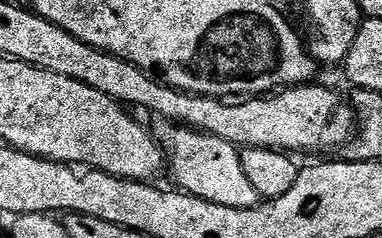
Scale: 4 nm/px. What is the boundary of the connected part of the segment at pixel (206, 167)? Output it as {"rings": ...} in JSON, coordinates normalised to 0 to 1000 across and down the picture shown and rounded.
{"rings":[[[421,517],[406,542],[406,571],[432,634],[437,710],[440,723],[453,723],[466,798],[490,807],[503,828],[529,828],[537,845],[573,853],[584,870],[654,878],[683,857],[688,832],[647,744],[623,613],[550,559],[461,517]]]}

